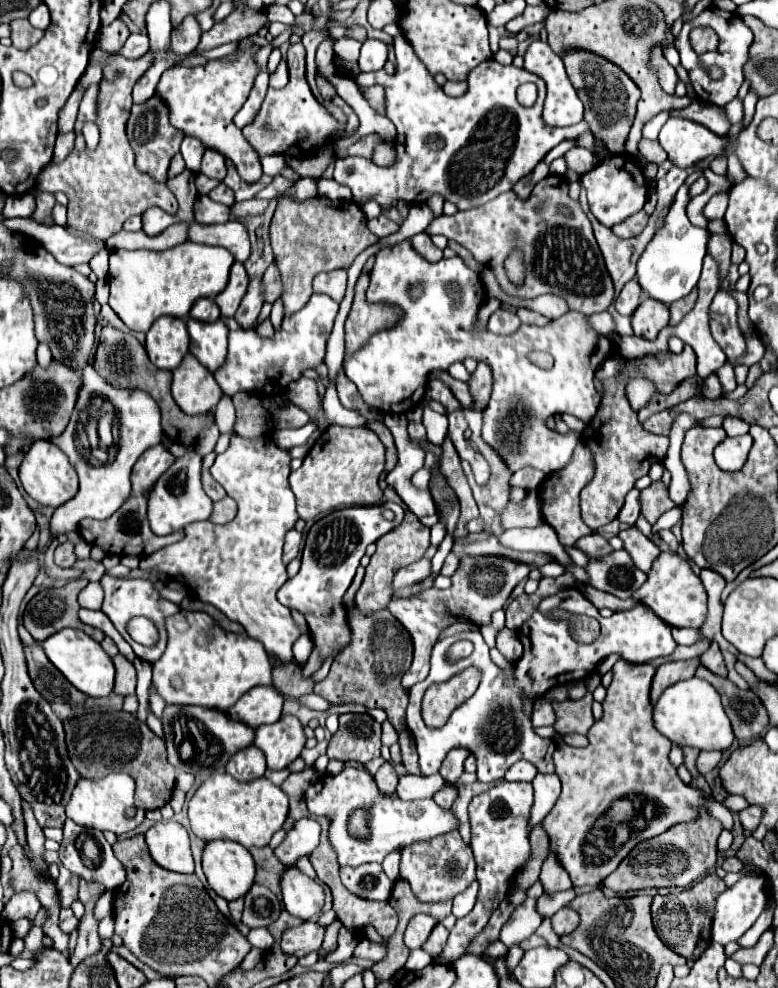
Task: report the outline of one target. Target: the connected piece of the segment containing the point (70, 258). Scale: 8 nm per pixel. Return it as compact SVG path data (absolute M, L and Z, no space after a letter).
M6 219L2 223L12 231L26 233L40 241L62 265L74 267L88 263L98 251L106 249L104 241L86 241L82 237L74 237L58 225L44 225L34 219Z

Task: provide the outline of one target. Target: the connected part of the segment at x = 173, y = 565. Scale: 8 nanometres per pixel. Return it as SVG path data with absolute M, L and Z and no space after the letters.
M232 435L228 449L216 457L210 473L226 489L228 497L236 501L236 517L226 525L208 521L186 525L184 539L140 561L140 569L158 569L174 581L186 583L188 591L200 601L214 605L228 619L238 621L250 637L258 637L264 643L276 661L284 663L294 661L292 645L302 635L290 609L276 599L276 591L288 579L282 563L284 535L298 521L296 499L288 485L290 461L290 451L278 447L272 435L254 439Z

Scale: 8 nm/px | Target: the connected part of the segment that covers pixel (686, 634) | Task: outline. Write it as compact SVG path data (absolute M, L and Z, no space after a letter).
M678 627L672 629L672 637L676 639L678 645L694 645L704 639L698 629L678 629Z

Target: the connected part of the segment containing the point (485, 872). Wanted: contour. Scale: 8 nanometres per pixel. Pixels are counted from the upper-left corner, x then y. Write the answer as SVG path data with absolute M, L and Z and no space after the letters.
M500 781L488 791L476 795L470 801L470 823L472 823L472 851L476 857L476 877L480 883L480 893L474 909L456 921L454 929L450 931L448 943L444 947L442 957L444 959L458 959L466 953L466 947L474 935L478 935L484 925L488 923L492 911L500 905L500 901L506 897L508 885L514 879L514 875L522 869L526 859L530 857L530 841L526 833L526 823L530 817L534 795L532 795L532 783L508 783Z

